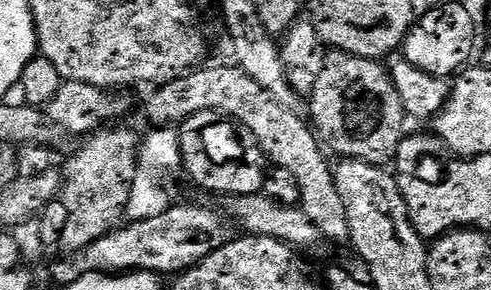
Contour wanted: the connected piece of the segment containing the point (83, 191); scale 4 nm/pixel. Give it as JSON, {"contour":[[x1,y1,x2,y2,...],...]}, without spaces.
{"contour":[[110,125,94,132,86,143,61,168,62,194,60,200,68,207,68,223,64,228,61,250,73,253,92,245,123,222,138,176,140,135,122,125]]}

